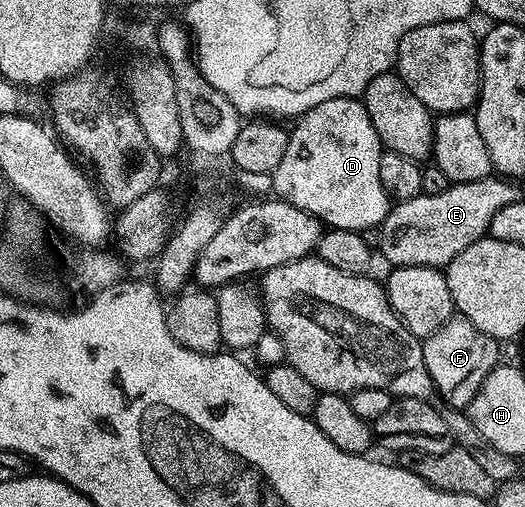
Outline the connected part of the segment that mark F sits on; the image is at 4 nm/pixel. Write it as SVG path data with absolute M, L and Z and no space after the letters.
M452 317L443 327L436 329L436 333L425 336L422 339L424 365L428 369L428 377L432 377L434 382L437 398L439 400L442 398L447 403L445 406L450 409L469 408L476 393L480 393L480 385L484 385L488 373L492 373L492 369L499 366L498 347L500 347L499 340L488 337L488 333L480 333L480 329L472 325L472 321L461 317Z

